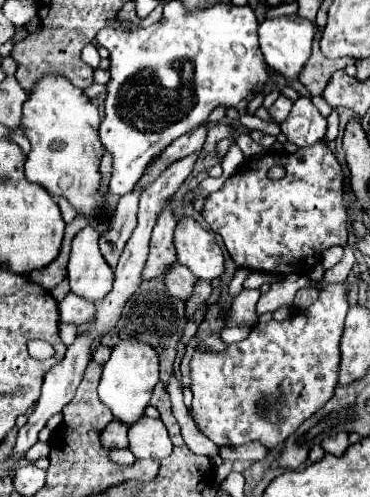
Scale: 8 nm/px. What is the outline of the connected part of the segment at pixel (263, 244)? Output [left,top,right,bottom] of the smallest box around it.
[201,142,349,274]

